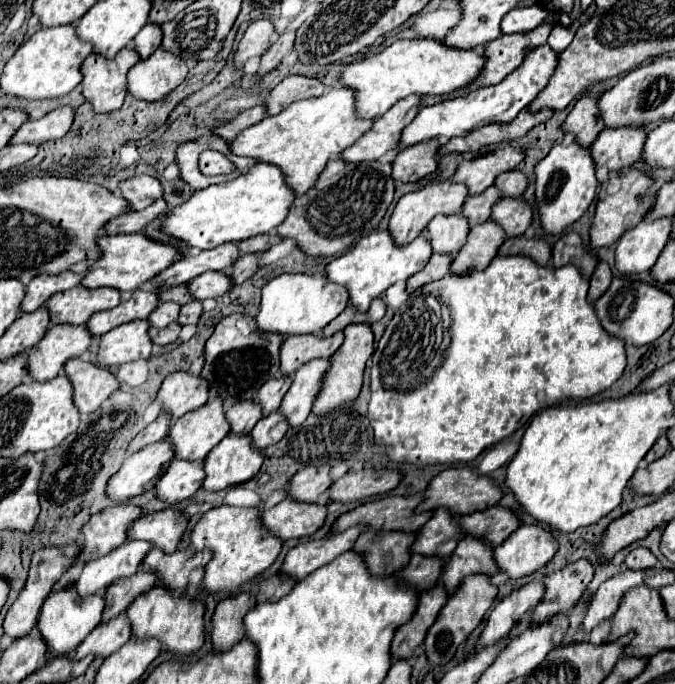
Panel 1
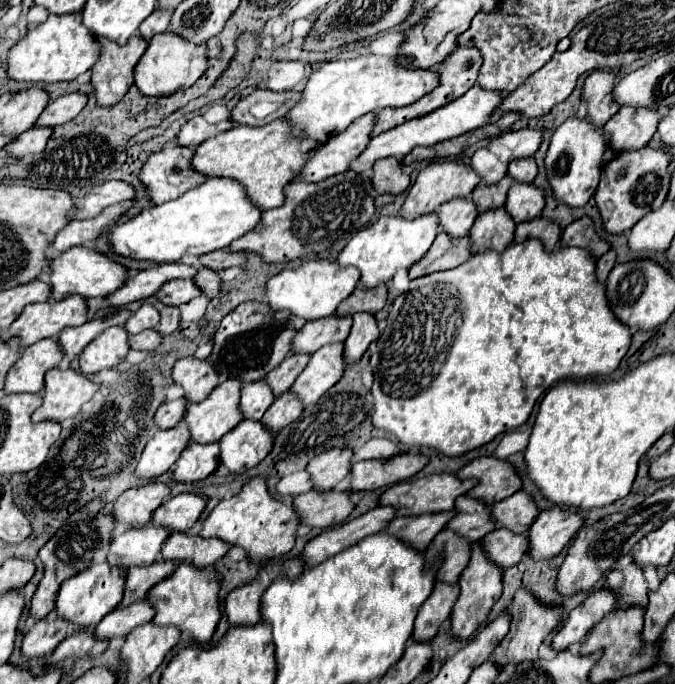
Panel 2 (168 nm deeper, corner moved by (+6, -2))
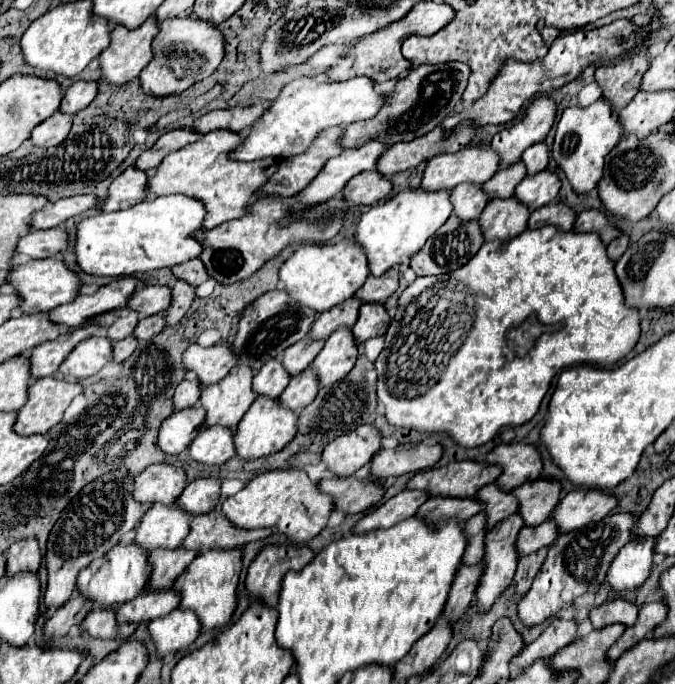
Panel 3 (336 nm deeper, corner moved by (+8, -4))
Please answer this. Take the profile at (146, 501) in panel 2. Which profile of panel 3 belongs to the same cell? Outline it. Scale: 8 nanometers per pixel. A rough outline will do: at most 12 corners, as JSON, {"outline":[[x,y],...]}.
{"outline":[[152,463],[134,483],[140,503],[174,503],[186,473]]}

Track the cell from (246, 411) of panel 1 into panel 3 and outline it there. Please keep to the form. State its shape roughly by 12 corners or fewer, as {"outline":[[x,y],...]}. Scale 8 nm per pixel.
{"outline":[[270,359],[254,377],[260,395],[276,399],[292,375],[280,359]]}

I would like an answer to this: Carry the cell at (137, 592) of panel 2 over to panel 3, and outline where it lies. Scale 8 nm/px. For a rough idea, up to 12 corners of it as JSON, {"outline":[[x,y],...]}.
{"outline":[[154,549],[148,587],[166,589],[198,555],[192,549]]}

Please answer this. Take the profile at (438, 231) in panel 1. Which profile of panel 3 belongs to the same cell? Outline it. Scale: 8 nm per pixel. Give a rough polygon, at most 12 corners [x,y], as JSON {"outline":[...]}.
{"outline":[[476,183],[452,189],[454,213],[462,221],[478,219],[488,195]]}

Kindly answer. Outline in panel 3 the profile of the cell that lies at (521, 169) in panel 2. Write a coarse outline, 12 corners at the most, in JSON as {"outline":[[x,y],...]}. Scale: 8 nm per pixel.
{"outline":[[546,141],[522,155],[528,175],[540,173],[550,161]]}

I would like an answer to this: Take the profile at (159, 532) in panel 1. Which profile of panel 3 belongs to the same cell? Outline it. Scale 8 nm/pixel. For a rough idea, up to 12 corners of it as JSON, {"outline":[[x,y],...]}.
{"outline":[[194,479],[178,505],[194,515],[212,511],[220,499],[220,479]]}

